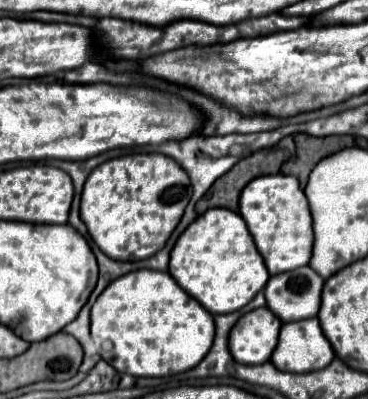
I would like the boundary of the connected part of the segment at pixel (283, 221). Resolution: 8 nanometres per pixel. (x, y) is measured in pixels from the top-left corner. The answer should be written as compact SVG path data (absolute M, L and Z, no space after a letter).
M262 175L252 179L240 195L240 215L244 217L270 275L308 265L314 245L312 215L308 199L294 175Z

